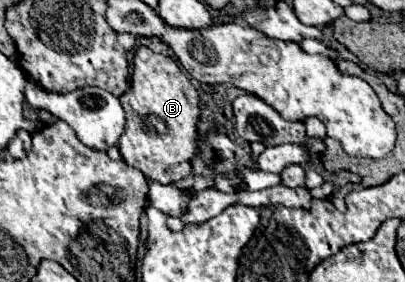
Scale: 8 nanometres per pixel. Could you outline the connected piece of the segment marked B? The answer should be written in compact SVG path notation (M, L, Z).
M138 47L134 55L134 71L130 91L120 97L126 111L126 131L120 137L118 149L122 159L140 169L146 179L162 185L186 179L192 173L192 161L198 153L196 125L200 117L198 91L180 71L174 59L154 53L148 47Z

